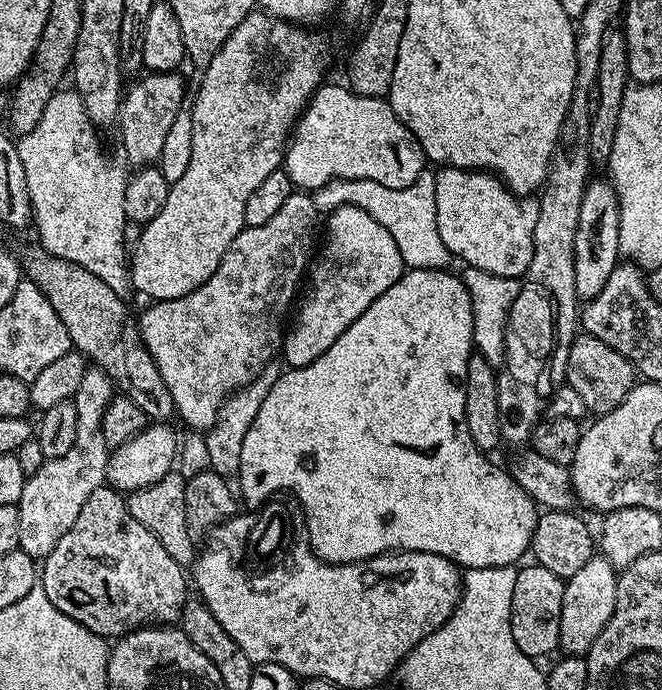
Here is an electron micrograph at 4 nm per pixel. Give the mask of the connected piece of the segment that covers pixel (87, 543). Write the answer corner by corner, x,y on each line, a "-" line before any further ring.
102,486
90,494
86,506
78,510
74,526
62,534
58,546
42,561
42,571
38,576
46,598
62,610
74,622
86,626
94,634
105,638
119,638
125,632
145,626
172,626
179,621
190,592
190,580
185,569
162,547
162,542
142,526
142,522
130,514
128,501
111,486

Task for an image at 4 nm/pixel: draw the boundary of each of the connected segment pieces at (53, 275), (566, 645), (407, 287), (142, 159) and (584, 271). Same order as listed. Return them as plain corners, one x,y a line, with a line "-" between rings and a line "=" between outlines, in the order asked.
39,246
33,248
28,257
23,257
23,271
27,279
46,294
58,318
62,318
62,326
66,326
66,334
70,334
72,339
72,348
105,372
113,385
128,396
149,421
171,421
171,416
177,415
172,395
166,382
162,382
162,374
154,358
146,350
139,327
133,317
132,320
128,317
125,297
114,294
98,274
90,274
90,270
82,266
51,256
=
594,554
578,574
567,577
562,594
559,651
570,656
584,656
590,650
594,638
602,634
606,622
614,614
616,601
617,569
604,555
=
414,268
414,269
411,269
411,270
408,270
408,271
405,271
405,273
404,273
404,275
403,275
403,276
400,276
400,277
399,277
399,278
398,278
398,282
394,282
394,286
390,286
390,290
386,290
386,294
382,294
382,295
381,295
381,296
380,296
380,297
379,297
379,298
378,298
378,299
376,299
376,300
375,300
375,301
374,301
374,303
373,303
373,304
372,304
372,305
370,305
370,307
368,307
368,308
367,308
367,310
366,310
366,311
364,311
364,313
363,313
363,314
362,314
362,315
361,315
361,316
360,316
360,317
359,317
359,318
357,318
357,320
356,320
356,321
355,321
355,322
353,322
353,323
352,323
352,325
350,325
350,326
349,326
349,328
347,328
347,329
346,329
346,330
345,330
345,331
344,331
344,333
342,333
342,335
341,335
341,336
339,336
339,337
338,337
338,338
337,338
337,340
336,340
336,341
335,341
335,342
334,342
334,346
330,346
330,350
326,350
326,351
325,351
325,352
323,352
323,354
321,354
321,355
320,355
320,356
319,356
319,357
318,357
318,358
314,358
314,362
310,362
310,366
306,366
306,367
305,367
305,368
288,368
288,369
287,369
287,370
284,370
284,371
281,371
281,372
280,372
280,373
279,373
279,375
277,375
277,377
276,377
276,381
275,381
275,382
274,382
274,384
273,384
273,385
272,385
272,386
270,386
270,390
269,390
269,393
268,393
268,394
266,394
266,398
264,398
264,399
263,399
263,401
262,401
262,404
261,404
261,405
260,405
260,407
258,407
258,410
257,410
257,414
256,414
256,415
254,415
254,420
253,420
253,422
251,422
251,424
250,424
250,426
249,426
249,429
248,429
248,430
246,430
246,436
245,436
245,438
243,438
243,440
242,440
242,446
241,446
241,458
240,458
240,468
239,468
239,473
238,473
238,481
239,481
239,480
240,480
240,488
239,488
239,484
238,484
238,492
239,492
239,495
240,495
240,496
241,496
241,497
242,497
242,500
243,500
243,503
244,503
244,500
245,500
245,502
246,502
246,503
248,503
248,504
245,504
245,505
247,505
247,507
248,507
248,508
249,508
249,509
252,509
252,510
255,510
255,509
257,509
257,508
259,508
259,507
260,507
260,505
261,505
261,504
263,504
263,503
265,503
265,501
267,501
267,500
268,500
268,499
269,499
269,498
272,498
272,497
275,497
275,496
276,496
276,495
277,495
277,494
284,494
284,493
280,493
280,492
293,492
293,494
294,494
294,495
296,495
296,497
294,497
294,500
295,500
295,503
296,503
296,504
297,504
297,505
299,505
299,507
300,507
300,508
301,508
301,509
302,509
302,515
303,515
303,518
304,518
304,524
305,524
305,525
306,525
306,526
307,526
307,528
308,528
308,545
310,545
310,546
311,546
311,548
312,548
312,553
314,553
314,555
316,555
316,556
317,556
317,558
319,558
319,560
324,560
324,561
326,561
326,562
327,562
327,564
353,564
353,563
354,563
354,562
358,562
358,561
359,561
359,560
369,560
369,558
371,558
371,556
383,556
383,555
384,555
384,553
386,553
386,552
429,552
429,553
430,553
430,554
438,554
438,555
439,555
439,556
441,556
441,557
442,557
442,558
446,558
446,559
447,559
447,560
450,560
450,561
452,561
452,563
453,563
453,564
455,564
455,565
457,565
457,566
459,566
459,567
460,567
460,568
461,568
461,569
464,569
464,570
467,570
467,569
470,569
470,568
497,568
497,567
498,567
498,566
506,566
506,565
507,565
507,564
510,564
510,565
515,565
515,564
516,564
516,563
517,563
517,561
516,561
516,559
518,559
518,558
519,558
519,556
520,556
520,555
522,555
522,554
523,554
523,552
524,552
524,555
525,555
525,553
527,553
527,552
528,552
528,551
529,551
529,549
531,549
531,547
532,547
532,535
533,535
533,534
534,534
534,526
535,526
535,525
536,525
536,518
537,518
537,515
538,515
538,505
536,505
536,503
534,503
534,502
533,502
533,500
531,500
531,499
530,499
530,498
529,498
529,496
528,496
528,495
527,495
527,494
526,494
526,490
522,490
522,486
518,486
518,482
517,482
517,481
516,481
516,480
514,480
514,479
511,479
511,478
506,478
506,472
505,472
505,469
504,469
504,472
503,472
503,470
502,470
502,469
500,469
500,468
499,468
499,466
498,466
498,465
496,465
496,464
491,464
491,462
490,462
490,461
488,461
488,460
491,460
491,459
489,459
489,457
488,457
488,456
487,456
487,455
485,455
485,453
482,453
482,452
480,452
480,451
479,451
479,450
478,450
478,446
474,446
474,441
472,441
472,439
471,439
471,438
470,438
470,430
466,430
466,414
465,414
465,413
464,413
464,403
465,403
465,402
466,402
466,386
465,386
465,385
464,385
464,383
465,383
465,382
466,382
466,378
467,378
467,377
468,377
468,363
469,363
469,362
470,362
470,358
471,358
471,357
472,357
472,356
473,356
473,354
474,354
474,345
473,345
473,343
472,343
472,331
473,331
473,330
474,330
474,318
473,318
473,317
472,317
472,307
471,307
471,306
470,306
470,294
469,294
469,293
468,293
468,291
467,291
467,290
466,290
466,286
465,286
465,285
464,285
464,282
463,282
463,279
461,279
461,277
460,277
460,276
459,276
459,275
457,275
457,273
456,273
456,276
455,276
455,274
454,274
454,273
452,273
452,270
441,270
441,269
438,269
438,268
=
154,72
139,77
136,85
123,93
120,101
118,125
124,135
124,152
134,166
152,166
164,152
168,144
168,135
180,116
180,107
184,104
184,80
180,74
=
593,179
584,189
580,221
576,231
576,294
581,301
593,300
602,292
602,286
610,278
621,259
618,242
618,218
620,204
616,200
616,192
607,179

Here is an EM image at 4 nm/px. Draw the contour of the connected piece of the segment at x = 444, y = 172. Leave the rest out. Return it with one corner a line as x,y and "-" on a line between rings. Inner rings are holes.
441,167
436,172
436,203
440,205
442,242
457,261
499,276
523,277
534,254
534,222
539,199
519,197
499,176
487,170

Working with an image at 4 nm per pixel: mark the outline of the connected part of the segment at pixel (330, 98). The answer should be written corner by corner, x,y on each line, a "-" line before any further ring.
321,84
292,130
282,168
293,185
315,190
331,180
369,180
391,188
413,184
426,168
426,157
415,134
394,114
387,99
360,96
340,84

